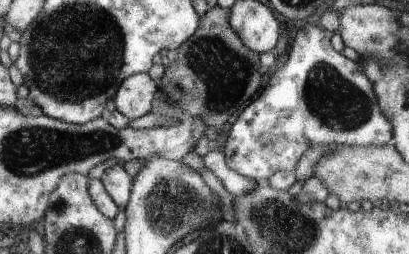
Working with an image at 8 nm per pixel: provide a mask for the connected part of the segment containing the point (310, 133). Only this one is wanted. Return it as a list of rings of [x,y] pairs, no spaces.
[[[307,21],[297,26],[298,32],[292,44],[286,62],[273,72],[266,88],[254,98],[254,102],[242,110],[242,114],[234,122],[228,132],[224,158],[228,168],[238,172],[240,176],[254,178],[265,182],[272,174],[280,170],[294,171],[300,158],[312,150],[314,146],[330,144],[338,146],[384,146],[392,144],[393,127],[388,118],[382,114],[378,106],[376,92],[369,77],[360,69],[356,61],[352,61],[341,52],[334,50],[328,33],[315,21]]]

